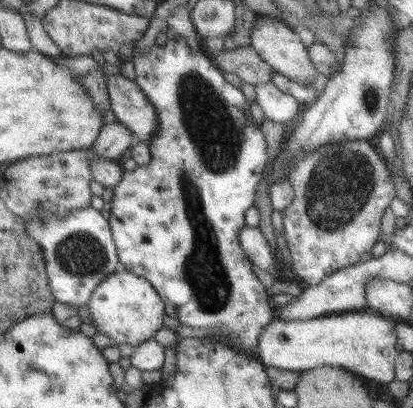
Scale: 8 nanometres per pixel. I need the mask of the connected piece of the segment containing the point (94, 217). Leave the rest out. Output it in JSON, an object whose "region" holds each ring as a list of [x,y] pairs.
{"region":[[[93,206],[69,211],[63,216],[44,214],[25,219],[25,230],[42,248],[49,287],[55,302],[68,306],[84,306],[90,301],[94,288],[111,273],[121,268],[110,222],[102,210]]]}

